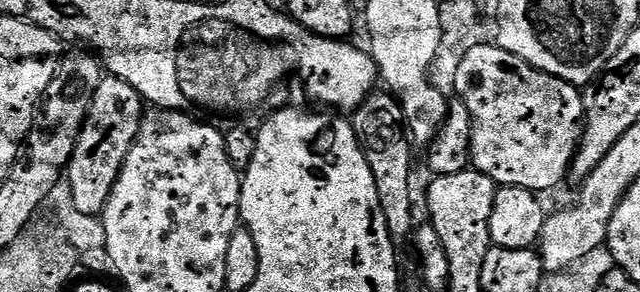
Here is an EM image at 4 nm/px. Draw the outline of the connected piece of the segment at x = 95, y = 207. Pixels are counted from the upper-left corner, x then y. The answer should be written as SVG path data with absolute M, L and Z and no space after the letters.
M103 76L100 87L96 87L92 107L82 125L76 151L70 160L68 176L72 183L71 197L76 211L97 217L106 208L112 195L112 187L122 174L122 168L128 159L128 151L142 132L143 116L142 96L132 87L128 87L124 79Z

